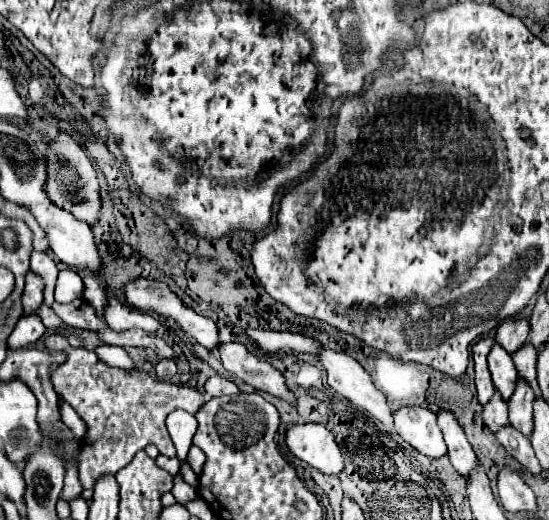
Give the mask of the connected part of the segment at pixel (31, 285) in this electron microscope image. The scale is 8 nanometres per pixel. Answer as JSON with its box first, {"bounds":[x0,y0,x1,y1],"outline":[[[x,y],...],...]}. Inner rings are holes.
{"bounds":[22,270,43,313],"outline":[[[29,270],[25,277],[25,287],[22,295],[22,305],[25,313],[35,313],[35,309],[39,309],[39,305],[41,305],[41,299],[43,299],[41,278]]]}

